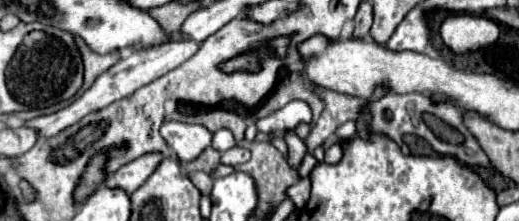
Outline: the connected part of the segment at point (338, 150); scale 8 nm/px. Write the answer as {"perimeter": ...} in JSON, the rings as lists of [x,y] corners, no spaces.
{"perimeter":[[[339,139],[337,143],[333,143],[327,151],[325,151],[325,163],[339,163],[341,157],[343,157],[343,145],[347,143],[349,139]]]}

